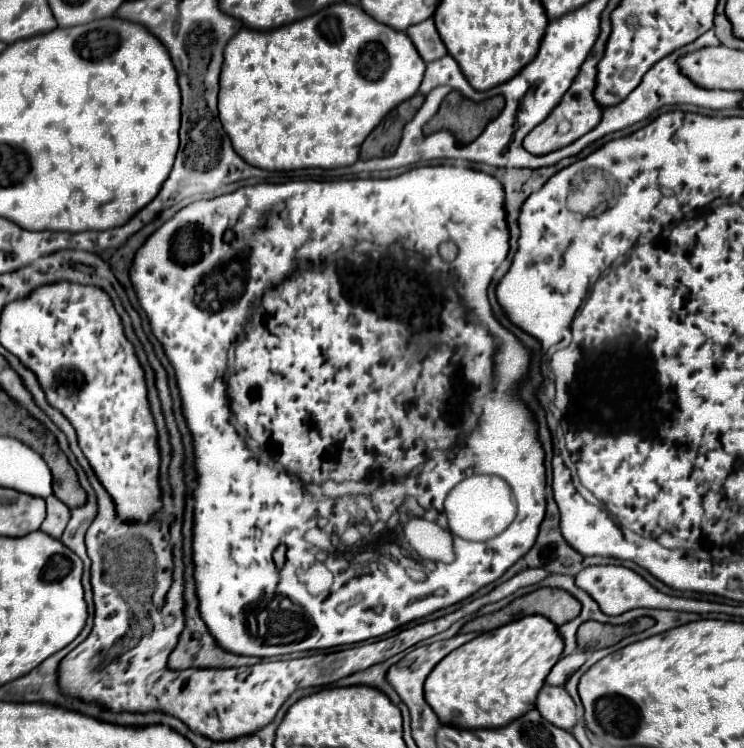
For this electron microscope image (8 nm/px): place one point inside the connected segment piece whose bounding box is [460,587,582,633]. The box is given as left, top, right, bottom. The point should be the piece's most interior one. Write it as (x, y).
(555, 605)

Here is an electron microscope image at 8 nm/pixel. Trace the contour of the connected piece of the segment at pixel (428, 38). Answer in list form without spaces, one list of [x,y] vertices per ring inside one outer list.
[[[426,19],[424,23],[418,23],[418,25],[412,25],[406,35],[412,39],[414,47],[418,49],[420,57],[426,61],[426,63],[432,63],[436,59],[440,59],[442,55],[446,55],[446,47],[434,27],[434,21],[432,19]]]

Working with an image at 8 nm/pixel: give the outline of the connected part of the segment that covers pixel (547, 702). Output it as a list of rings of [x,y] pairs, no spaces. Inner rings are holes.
[[[544,685],[542,691],[538,693],[536,709],[548,723],[556,727],[572,731],[572,727],[576,725],[576,705],[572,697],[566,695],[564,687]]]

